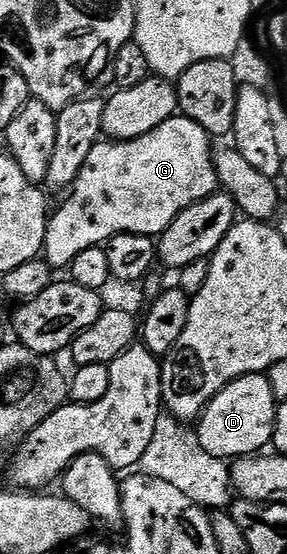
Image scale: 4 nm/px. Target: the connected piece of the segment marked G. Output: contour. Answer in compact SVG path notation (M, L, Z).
M175 114L168 122L156 126L156 130L135 140L99 142L92 154L88 154L84 166L80 166L80 174L74 187L61 201L63 204L55 212L53 209L49 217L44 249L46 263L54 270L69 269L76 254L105 245L112 237L125 232L155 238L161 236L180 214L180 210L219 191L218 175L214 169L214 152L210 144L212 137L196 122L181 114Z

